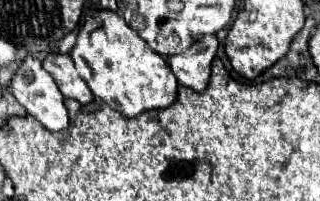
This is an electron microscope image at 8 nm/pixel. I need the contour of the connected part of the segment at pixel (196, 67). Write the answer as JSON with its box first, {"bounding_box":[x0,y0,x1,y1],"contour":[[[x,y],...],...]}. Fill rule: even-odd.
{"bounding_box":[167,35,219,93],"contour":[[[205,35],[183,55],[173,55],[167,59],[171,71],[175,73],[179,85],[203,93],[211,77],[211,61],[217,55],[219,41],[215,35]]]}

